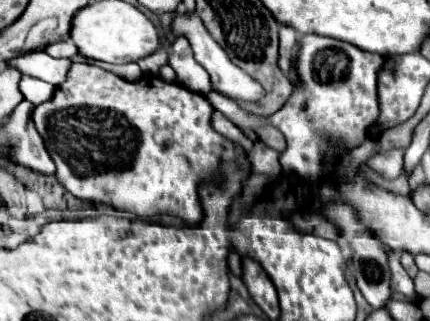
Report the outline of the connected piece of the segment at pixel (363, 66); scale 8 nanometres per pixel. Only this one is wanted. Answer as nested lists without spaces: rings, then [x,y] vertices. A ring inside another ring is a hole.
[[[300,35],[298,37],[298,55],[296,55],[296,71],[300,73],[296,83],[294,83],[294,93],[292,97],[286,101],[286,105],[272,113],[272,115],[256,115],[250,113],[246,109],[240,109],[240,105],[236,101],[228,101],[228,97],[210,91],[206,93],[206,99],[212,101],[214,109],[218,109],[222,115],[226,115],[238,129],[248,129],[248,131],[256,131],[258,127],[264,125],[272,125],[276,127],[284,137],[286,137],[286,151],[282,153],[282,163],[288,165],[288,173],[296,173],[308,181],[318,181],[322,183],[322,165],[326,155],[336,153],[336,141],[322,141],[322,133],[324,135],[332,135],[332,137],[340,137],[346,139],[344,145],[354,149],[356,145],[360,145],[368,133],[368,127],[376,121],[378,117],[378,93],[376,93],[376,73],[384,63],[384,57],[378,53],[368,53],[358,49],[356,45],[348,45],[346,41],[336,41],[334,37],[316,37],[316,35]]]

